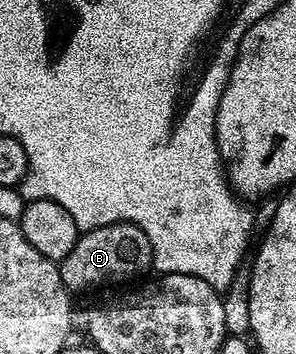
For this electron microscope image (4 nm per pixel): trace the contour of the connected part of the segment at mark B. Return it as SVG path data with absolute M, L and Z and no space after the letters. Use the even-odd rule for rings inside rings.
M116 222L81 232L72 251L58 263L62 283L71 293L100 285L120 283L142 272L153 262L154 252L149 238L133 223Z

